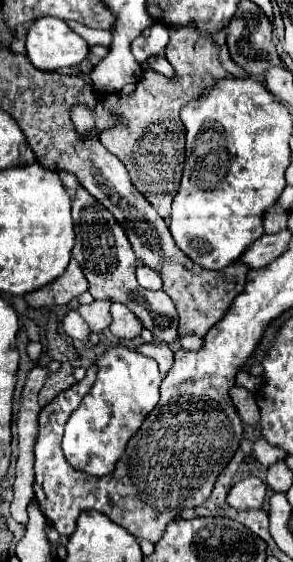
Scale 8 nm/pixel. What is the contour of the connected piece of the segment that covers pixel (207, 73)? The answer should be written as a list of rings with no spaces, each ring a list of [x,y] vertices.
[[[194,26],[188,28],[170,28],[170,42],[166,46],[166,58],[172,62],[176,70],[176,78],[166,78],[154,70],[144,70],[140,80],[134,86],[134,92],[126,94],[124,98],[120,94],[112,94],[110,98],[118,100],[114,110],[116,110],[116,126],[100,134],[100,142],[114,152],[126,166],[132,184],[136,190],[142,192],[142,196],[154,206],[154,210],[160,216],[170,214],[170,202],[178,190],[180,176],[182,176],[182,164],[184,164],[184,124],[180,120],[180,108],[186,106],[190,100],[196,100],[208,86],[216,84],[222,78],[248,78],[248,74],[232,62],[228,48],[226,48],[226,34],[216,32],[214,36],[202,36]]]

